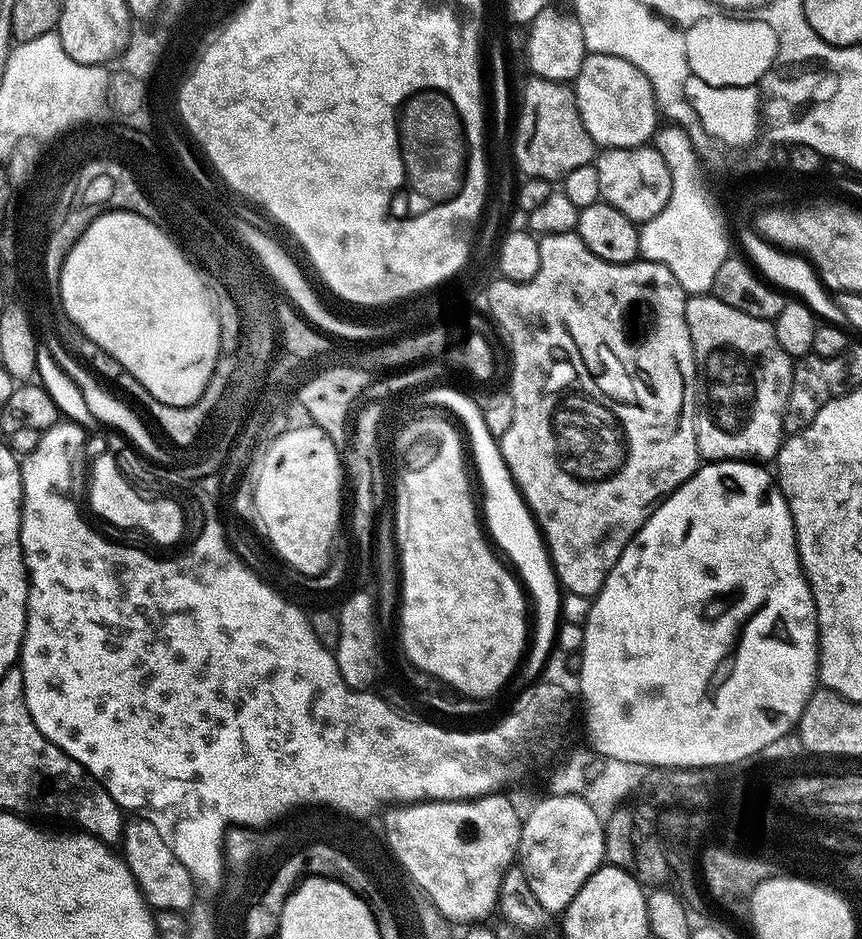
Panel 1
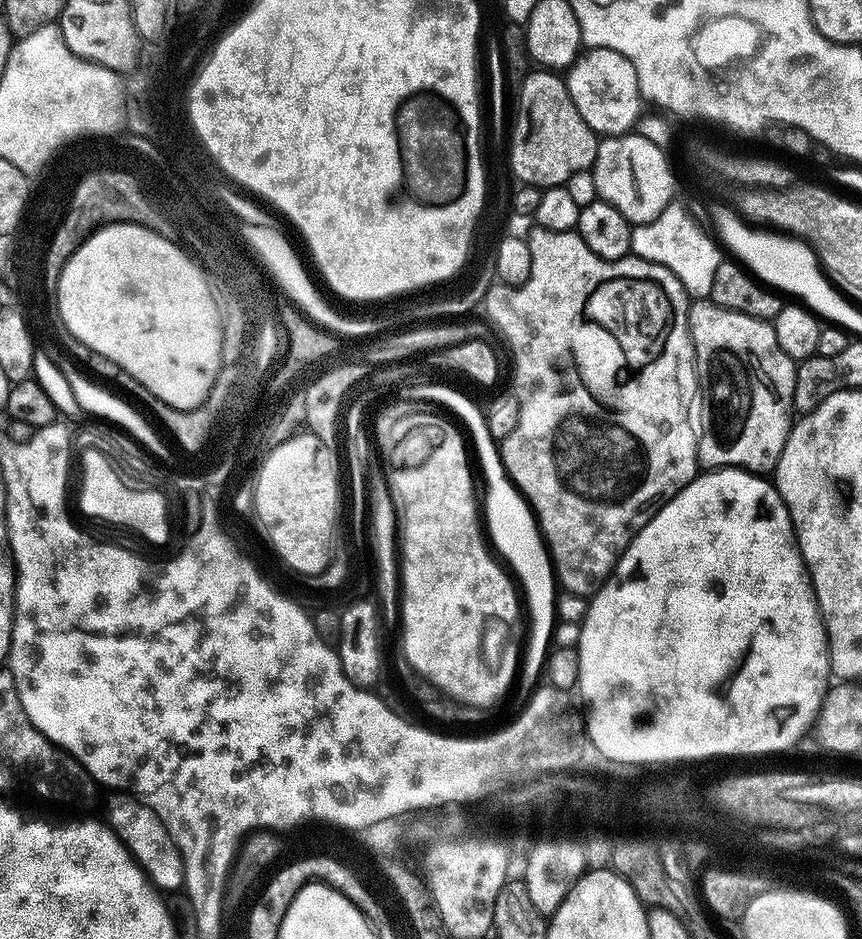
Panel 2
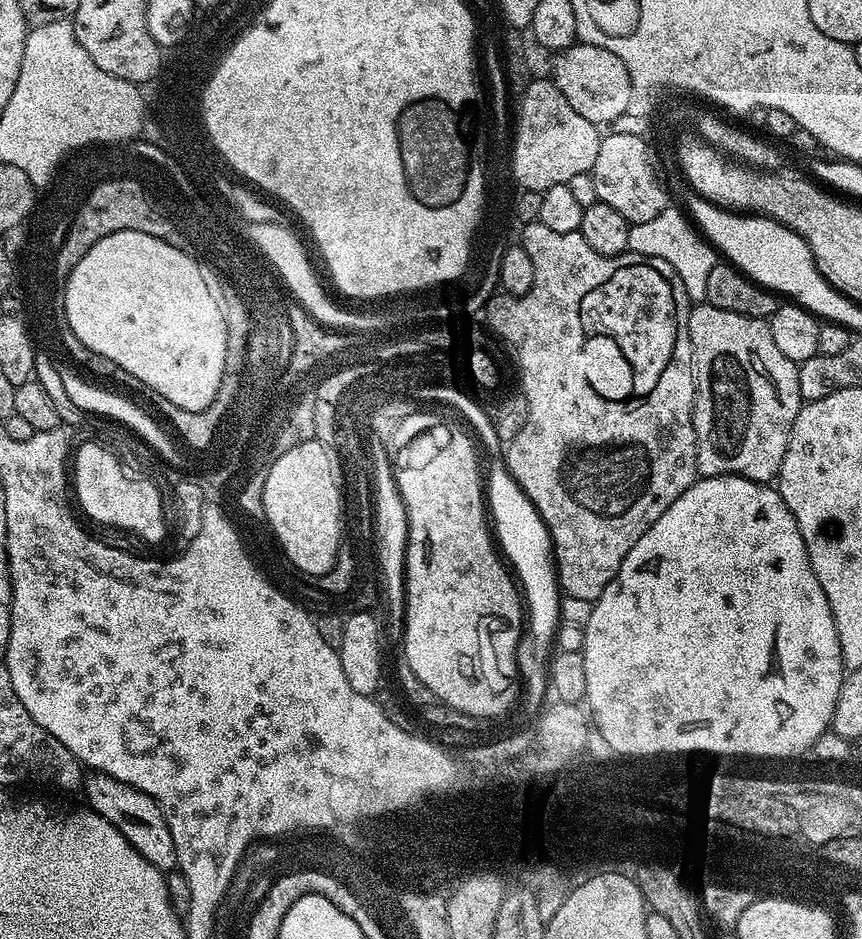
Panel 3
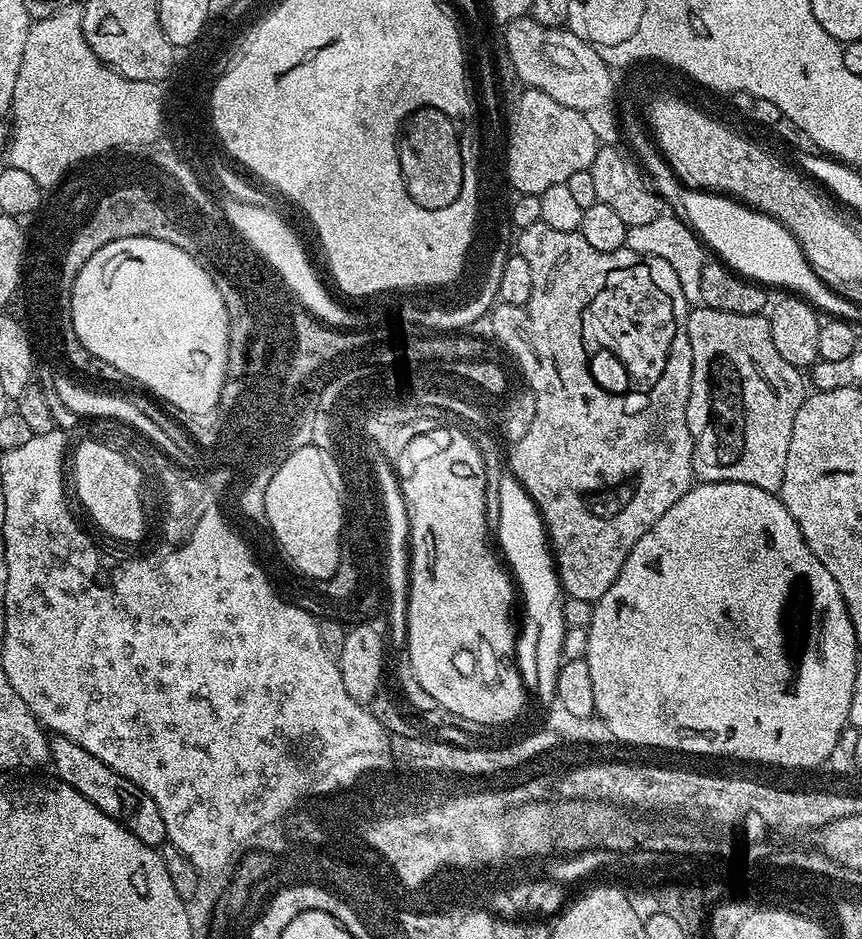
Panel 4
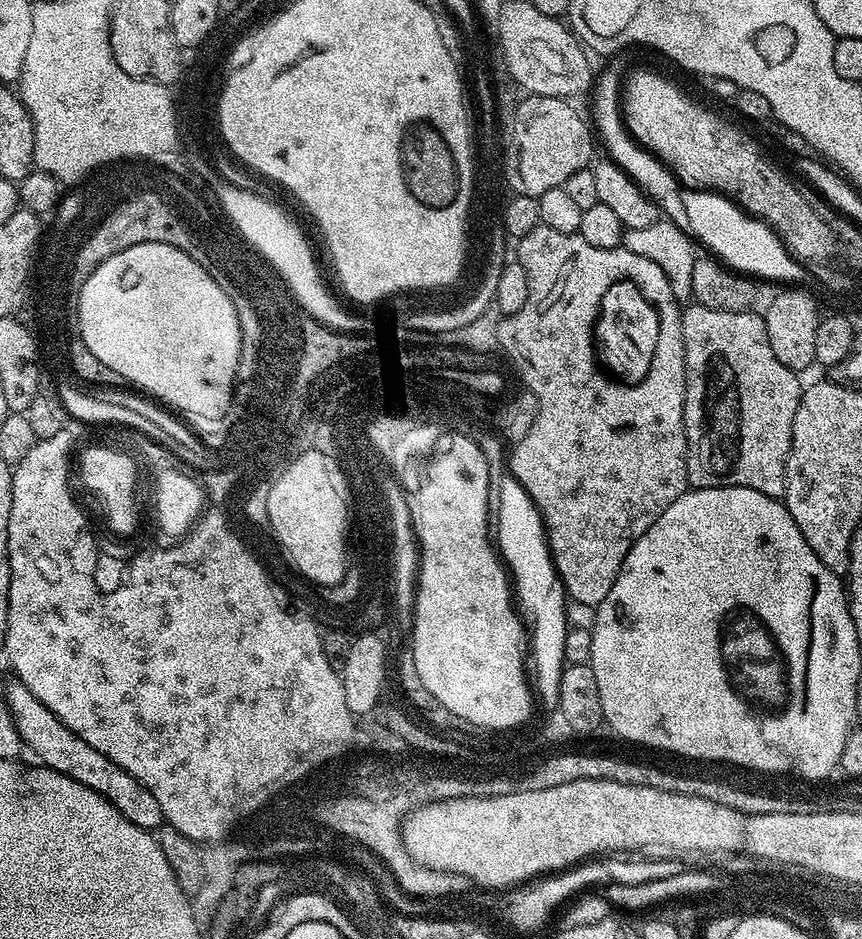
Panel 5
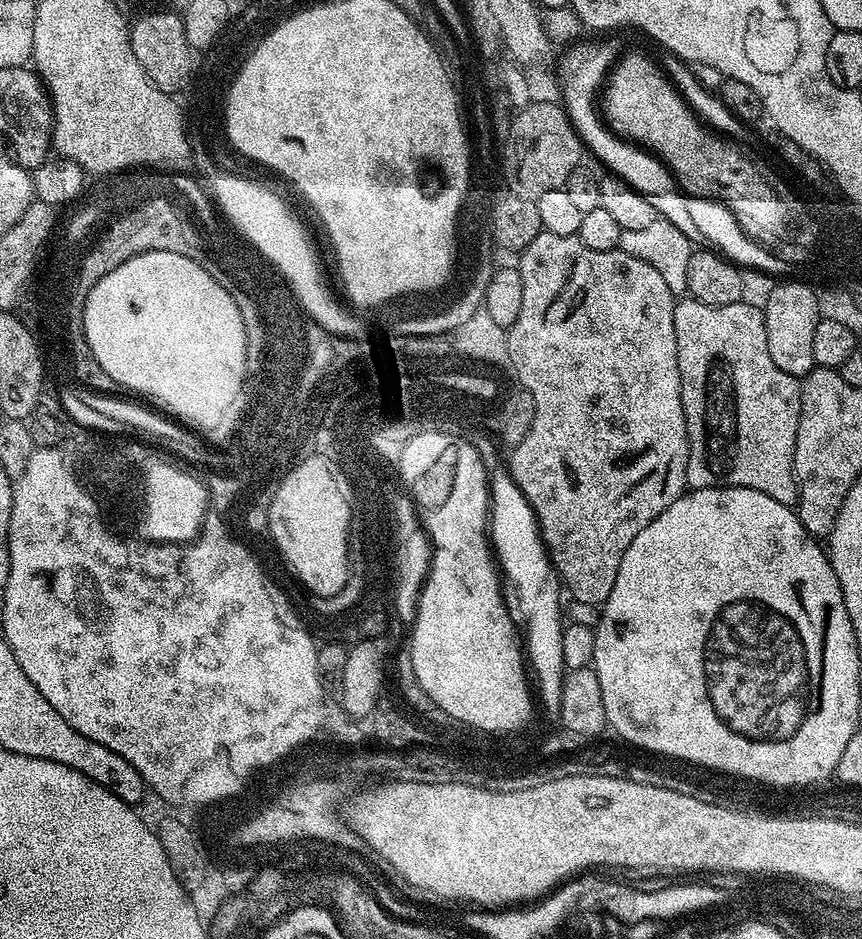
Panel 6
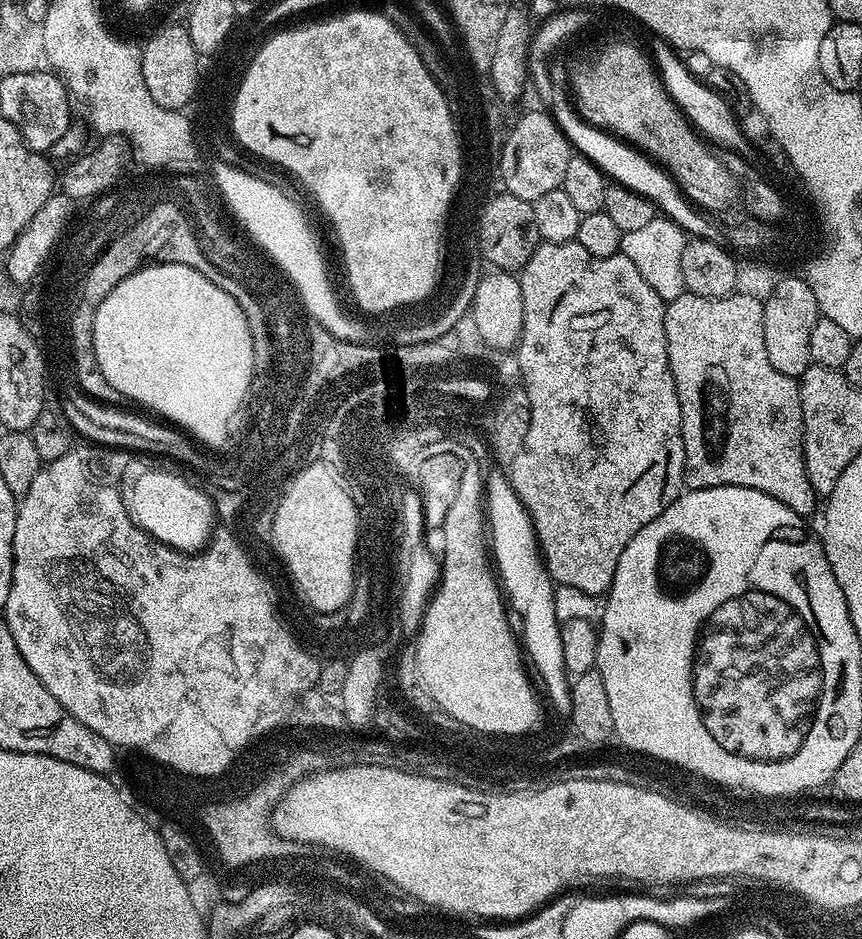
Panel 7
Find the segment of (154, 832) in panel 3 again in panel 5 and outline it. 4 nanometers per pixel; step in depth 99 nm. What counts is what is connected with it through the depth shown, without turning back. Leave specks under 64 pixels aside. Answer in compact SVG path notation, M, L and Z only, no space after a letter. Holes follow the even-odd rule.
M15 678L9 680L6 699L8 709L12 712L12 721L18 730L23 747L27 751L29 748L40 759L37 761L43 767L53 768L55 772L66 774L66 778L74 778L74 782L82 782L82 786L106 798L110 806L114 806L114 810L118 810L122 818L134 822L134 826L156 830L165 823L162 806L158 806L158 798L154 798L154 794L150 794L150 790L146 790L146 786L142 786L138 778L122 770L122 766L106 758L106 754L94 750L90 742L78 738L74 730L67 728L46 705L38 702L34 694L30 694L26 685Z

